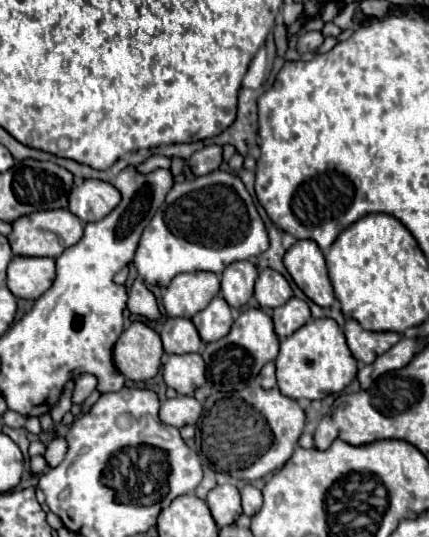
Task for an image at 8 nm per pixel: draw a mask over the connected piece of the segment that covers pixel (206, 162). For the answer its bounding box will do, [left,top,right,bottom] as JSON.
[187,145,221,177]

